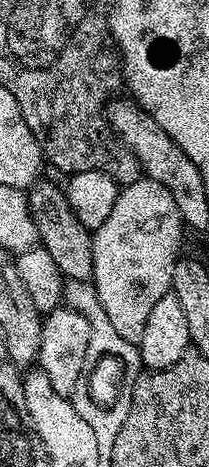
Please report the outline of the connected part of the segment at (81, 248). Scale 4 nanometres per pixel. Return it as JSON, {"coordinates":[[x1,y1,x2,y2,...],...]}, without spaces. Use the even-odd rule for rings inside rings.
{"coordinates":[[41,180,27,191,26,197,39,245,44,246,46,252,50,252,54,264,58,264,65,279,74,282,89,281,94,272,93,231,86,229,82,220,74,216,67,193,61,187,59,190,54,183]]}

